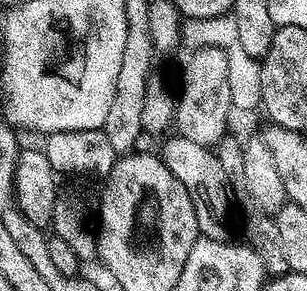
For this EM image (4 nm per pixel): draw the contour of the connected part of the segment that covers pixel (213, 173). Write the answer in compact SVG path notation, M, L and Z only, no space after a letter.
M171 135L161 151L159 150L159 158L164 161L179 183L189 189L200 236L209 240L226 240L230 236L227 227L229 178L224 173L216 152L210 147L198 145L178 135Z

